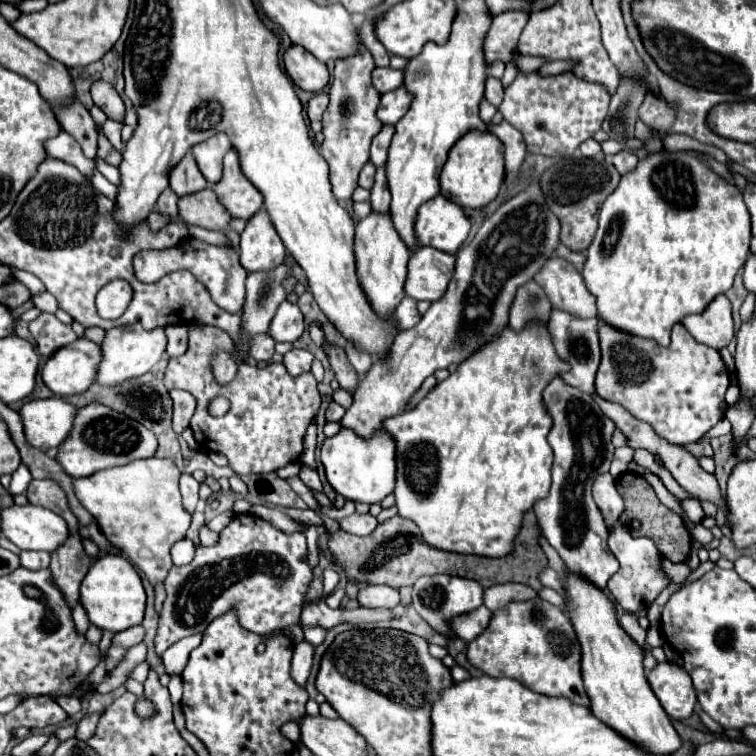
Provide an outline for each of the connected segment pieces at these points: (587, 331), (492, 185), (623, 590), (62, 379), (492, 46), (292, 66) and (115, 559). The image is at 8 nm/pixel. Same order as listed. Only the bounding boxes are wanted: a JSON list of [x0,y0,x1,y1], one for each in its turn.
[[549,311,599,395],[439,131,505,209],[607,525,671,613],[41,337,99,395],[487,11,529,63],[283,45,329,93],[81,555,145,633]]

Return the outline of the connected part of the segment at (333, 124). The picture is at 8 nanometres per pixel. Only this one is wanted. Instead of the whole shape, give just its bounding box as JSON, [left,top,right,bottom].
[321,47,381,203]

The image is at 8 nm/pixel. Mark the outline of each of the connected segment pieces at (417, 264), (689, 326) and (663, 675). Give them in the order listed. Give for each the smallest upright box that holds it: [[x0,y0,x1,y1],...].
[[405,247,455,301],[683,295,735,349],[647,661,697,721]]

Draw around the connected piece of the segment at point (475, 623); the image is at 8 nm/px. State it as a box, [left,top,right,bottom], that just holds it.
[449,605,491,641]

